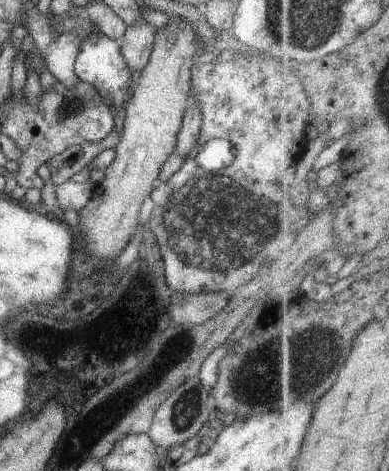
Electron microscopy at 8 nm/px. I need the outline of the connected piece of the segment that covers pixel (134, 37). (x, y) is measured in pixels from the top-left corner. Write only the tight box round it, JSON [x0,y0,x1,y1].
[118,17,158,76]

